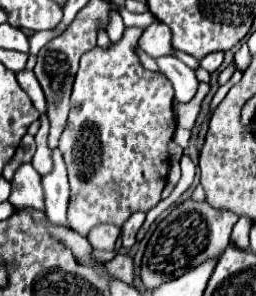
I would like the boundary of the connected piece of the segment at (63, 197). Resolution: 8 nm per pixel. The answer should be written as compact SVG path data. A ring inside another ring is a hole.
M59 148L53 150L53 170L41 176L41 186L45 192L45 212L53 224L67 226L65 210L69 202L69 184L67 184L67 170Z

